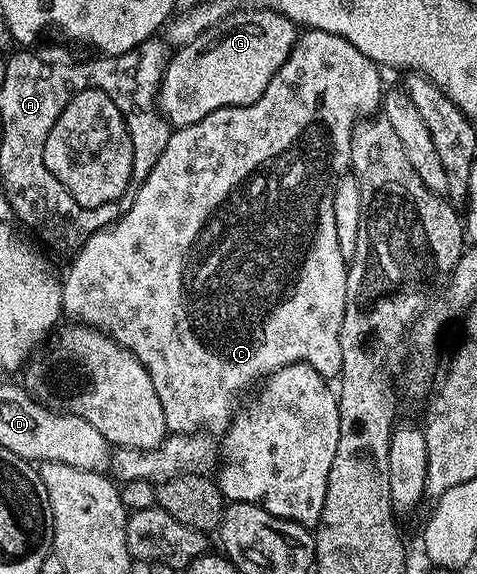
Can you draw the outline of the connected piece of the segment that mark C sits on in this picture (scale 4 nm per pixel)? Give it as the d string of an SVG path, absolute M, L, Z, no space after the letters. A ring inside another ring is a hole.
M312 31L313 42L307 48L294 45L285 65L279 72L281 76L293 76L293 62L295 66L305 66L305 100L307 100L307 118L295 138L289 140L289 120L283 120L283 134L273 140L265 140L259 144L247 142L245 128L237 126L237 118L245 118L247 110L245 106L238 108L224 108L215 110L215 114L207 114L199 122L195 122L186 128L179 128L169 133L169 141L163 149L163 155L159 162L155 162L155 170L147 174L147 178L140 181L137 193L132 193L133 201L129 209L124 209L123 214L118 215L115 223L108 228L101 228L94 236L87 238L87 242L72 257L73 265L69 273L64 273L61 282L61 311L70 321L89 325L91 328L100 328L108 334L112 340L119 342L131 354L143 362L147 374L151 374L151 382L155 382L155 394L159 394L159 402L163 402L163 414L165 415L165 427L173 434L197 434L202 430L213 430L217 427L224 429L234 415L233 403L240 392L245 392L249 387L260 385L271 374L275 374L280 368L292 364L310 364L319 374L326 378L340 377L343 366L343 350L339 350L339 334L343 326L343 314L347 306L347 274L349 269L347 261L343 258L343 250L339 250L339 237L335 229L335 206L332 189L320 190L321 184L335 186L341 177L350 169L351 138L354 126L362 119L366 119L383 102L383 87L381 88L380 67L373 60L360 53L351 42L329 31ZM257 160L263 160L259 166L259 180L241 180Z

